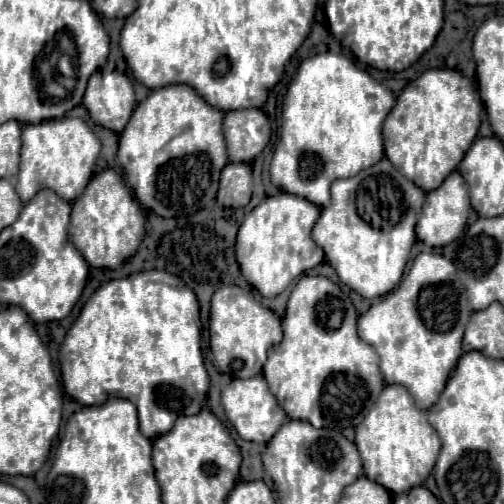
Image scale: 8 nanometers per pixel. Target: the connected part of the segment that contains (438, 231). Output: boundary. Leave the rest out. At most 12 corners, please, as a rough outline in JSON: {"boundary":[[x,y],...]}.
{"boundary":[[458,172],[426,194],[418,240],[450,244],[464,230],[470,188]]}

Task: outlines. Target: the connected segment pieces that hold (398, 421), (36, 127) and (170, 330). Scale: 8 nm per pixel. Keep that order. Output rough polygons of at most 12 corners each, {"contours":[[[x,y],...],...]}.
{"contours":[[[384,386],[358,424],[364,474],[392,494],[428,478],[440,438]],[[80,118],[22,130],[16,192],[84,192],[100,140]],[[168,272],[110,280],[60,346],[80,404],[146,438],[208,392],[200,306]]]}

